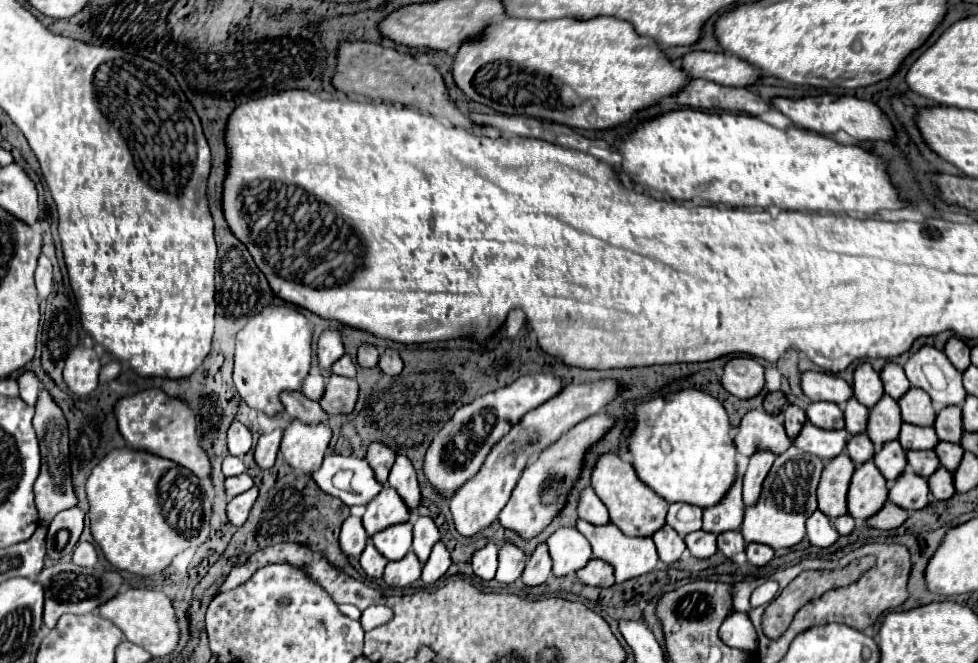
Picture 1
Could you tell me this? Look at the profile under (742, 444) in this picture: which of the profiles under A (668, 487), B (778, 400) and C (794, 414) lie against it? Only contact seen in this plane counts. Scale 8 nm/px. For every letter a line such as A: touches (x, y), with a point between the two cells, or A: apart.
A: touches (735, 453)
B: touches (771, 413)
C: touches (785, 428)

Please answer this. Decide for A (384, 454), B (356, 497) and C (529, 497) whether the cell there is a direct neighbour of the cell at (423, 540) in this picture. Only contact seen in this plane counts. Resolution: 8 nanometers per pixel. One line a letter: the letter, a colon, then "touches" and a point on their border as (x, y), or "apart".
A: apart
B: apart
C: apart

